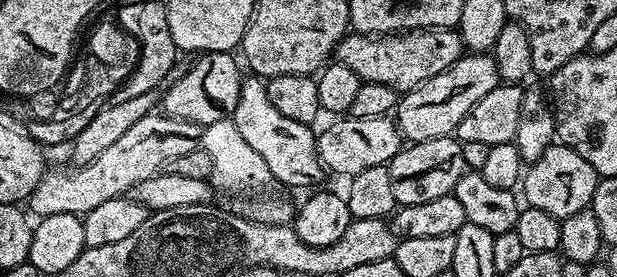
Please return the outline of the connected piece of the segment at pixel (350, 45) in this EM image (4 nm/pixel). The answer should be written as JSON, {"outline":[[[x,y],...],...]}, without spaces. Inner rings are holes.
{"outline":[[[419,28],[412,32],[399,32],[387,36],[365,36],[350,31],[337,43],[336,63],[351,66],[363,82],[383,82],[404,94],[418,84],[443,74],[463,54],[460,31],[452,28]]]}

